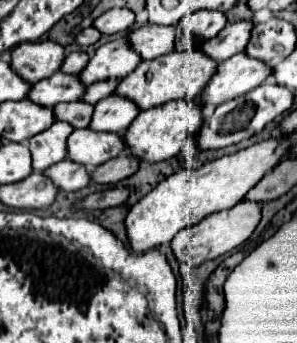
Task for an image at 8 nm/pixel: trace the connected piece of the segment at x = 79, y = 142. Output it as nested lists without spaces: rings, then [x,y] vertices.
[[[81,129],[81,131],[73,131],[71,137],[67,139],[69,159],[89,169],[105,163],[107,159],[121,155],[127,149],[129,147],[123,139],[123,133]]]

